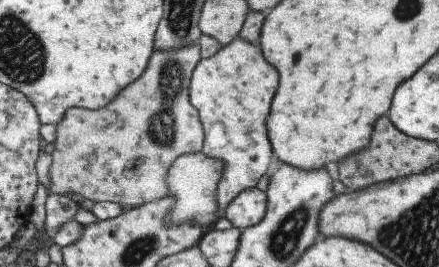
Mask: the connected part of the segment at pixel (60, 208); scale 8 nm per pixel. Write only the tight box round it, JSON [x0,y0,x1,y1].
[44,194,78,240]

